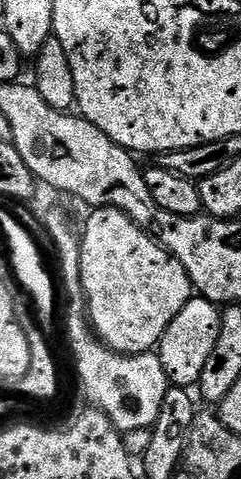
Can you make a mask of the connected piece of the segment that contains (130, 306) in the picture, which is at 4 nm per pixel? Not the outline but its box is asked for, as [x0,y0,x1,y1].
[80,207,193,354]

